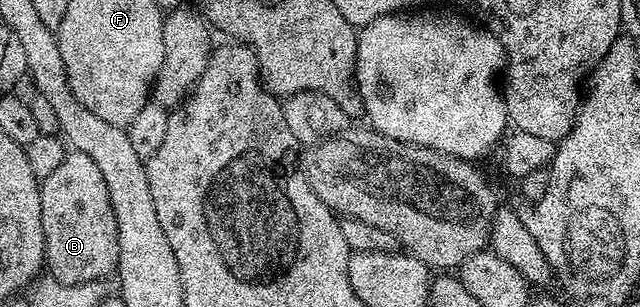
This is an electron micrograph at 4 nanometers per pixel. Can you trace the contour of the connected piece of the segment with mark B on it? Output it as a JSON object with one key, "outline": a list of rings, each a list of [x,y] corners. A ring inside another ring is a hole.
{"outline":[[[75,151],[65,152],[62,164],[40,181],[40,198],[44,228],[44,260],[47,272],[52,278],[67,285],[111,278],[116,273],[118,263],[118,231],[110,195],[106,191],[106,179],[102,179],[102,171],[98,171],[94,159],[90,159],[90,155],[82,155]]]}

